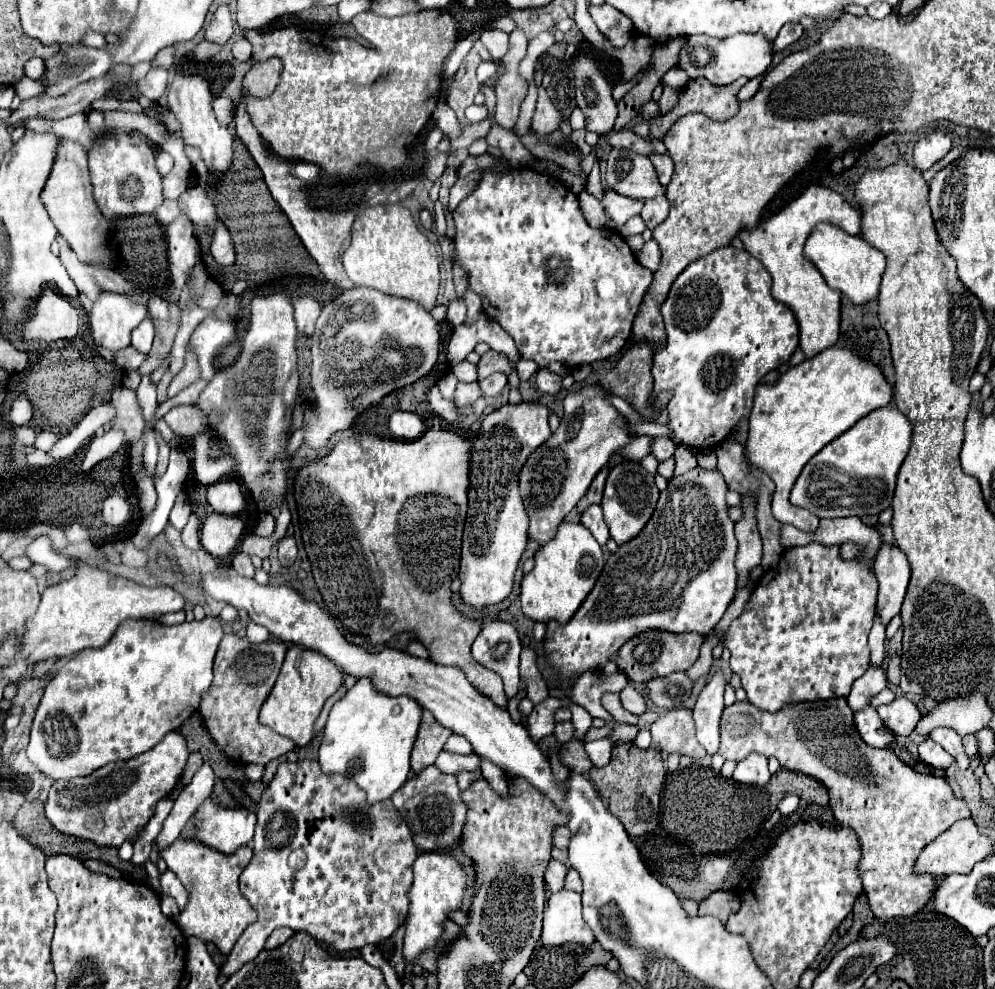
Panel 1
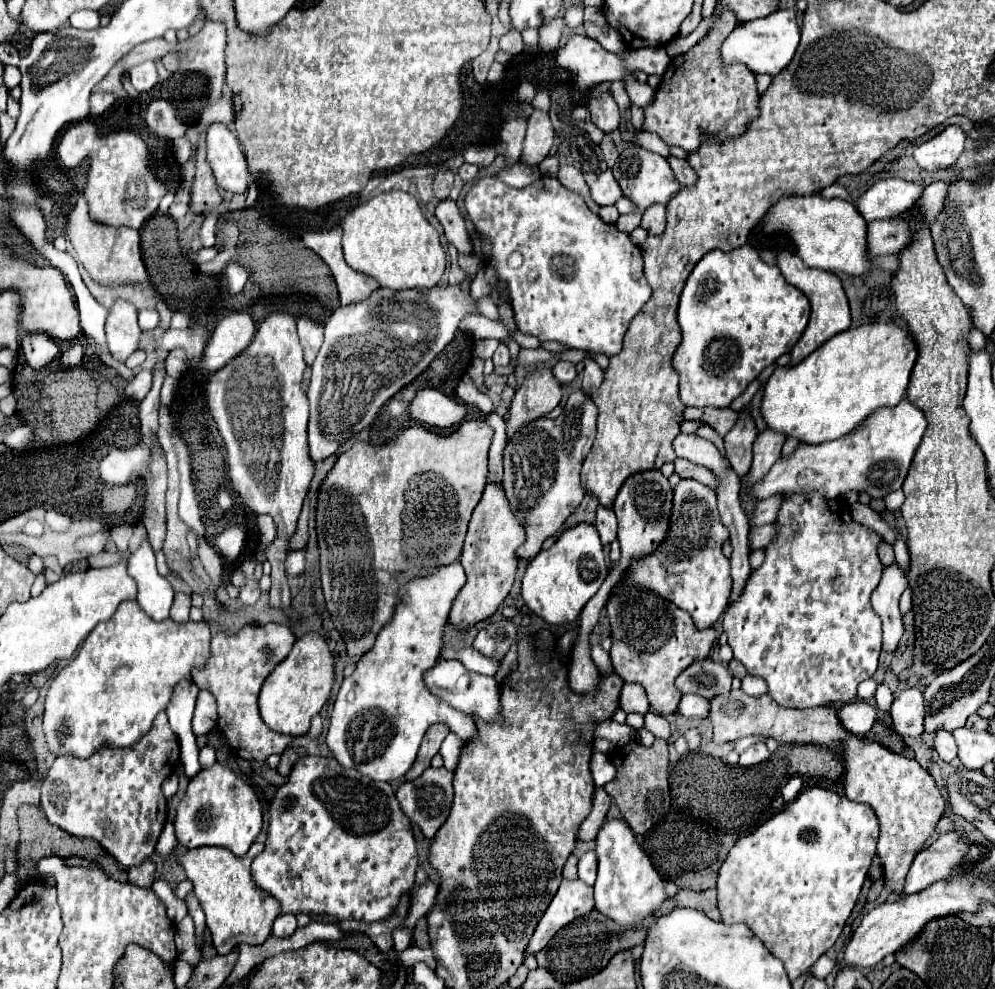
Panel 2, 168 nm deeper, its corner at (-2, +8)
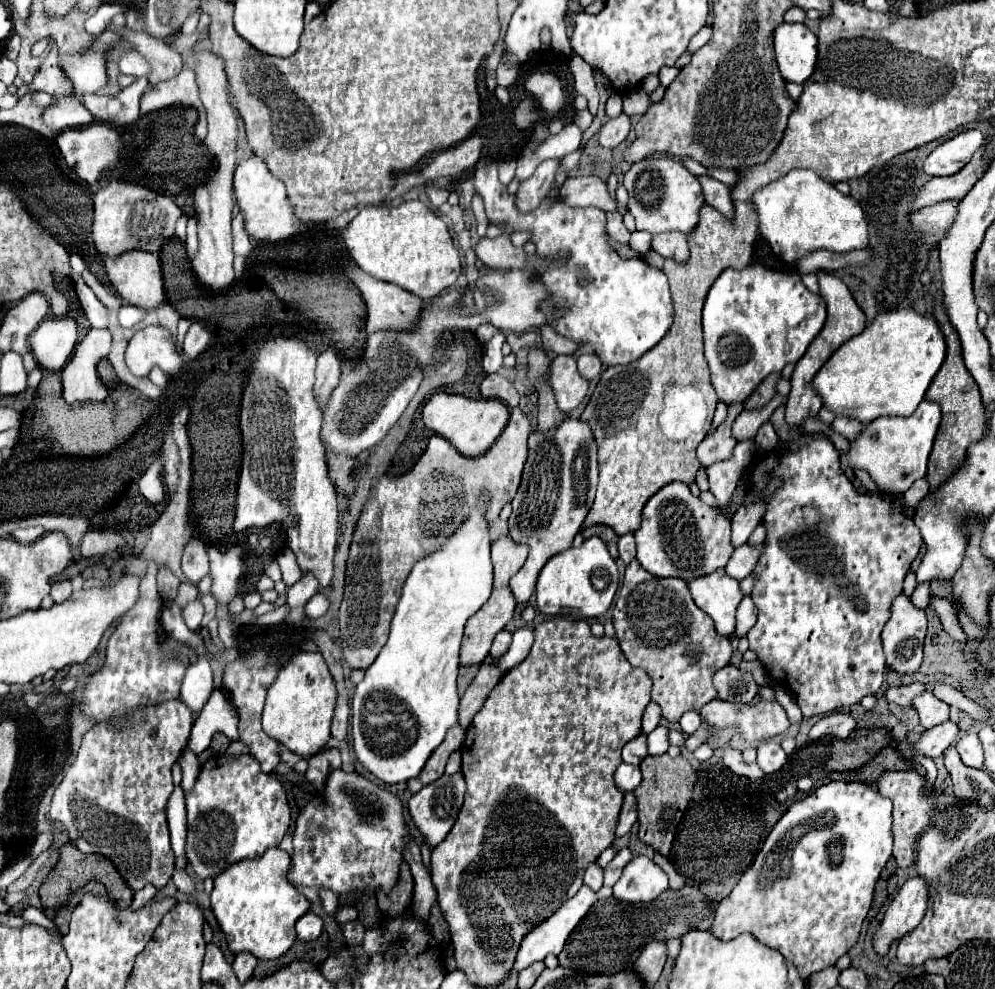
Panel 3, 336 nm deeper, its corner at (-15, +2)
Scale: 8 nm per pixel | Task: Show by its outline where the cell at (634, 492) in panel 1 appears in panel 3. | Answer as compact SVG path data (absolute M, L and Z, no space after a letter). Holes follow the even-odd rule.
M683 482L663 486L647 500L641 514L641 526L633 534L637 542L637 562L659 578L675 576L693 580L711 574L717 568L725 568L735 550L731 546L731 522L693 496Z

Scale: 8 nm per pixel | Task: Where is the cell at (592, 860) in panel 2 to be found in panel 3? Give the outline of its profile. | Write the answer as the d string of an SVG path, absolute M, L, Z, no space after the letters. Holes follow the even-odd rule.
M623 848L623 850L619 850L619 852L613 856L613 860L603 868L605 886L613 886L613 884L619 880L619 876L621 876L625 864L627 864L631 858L633 858L633 854L629 852L629 848Z

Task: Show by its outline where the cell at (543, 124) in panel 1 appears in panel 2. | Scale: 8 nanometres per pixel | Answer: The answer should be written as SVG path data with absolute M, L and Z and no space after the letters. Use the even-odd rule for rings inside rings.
M534 110L534 114L528 118L528 130L520 162L530 168L538 168L538 164L548 156L552 142L554 142L554 128L548 114Z

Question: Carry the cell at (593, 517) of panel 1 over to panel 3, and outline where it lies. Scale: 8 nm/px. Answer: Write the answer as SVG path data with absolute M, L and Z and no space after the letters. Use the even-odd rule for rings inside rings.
M627 532L627 534L619 536L617 548L619 548L619 558L621 558L625 564L629 564L629 562L635 558L635 540L633 540L633 534Z

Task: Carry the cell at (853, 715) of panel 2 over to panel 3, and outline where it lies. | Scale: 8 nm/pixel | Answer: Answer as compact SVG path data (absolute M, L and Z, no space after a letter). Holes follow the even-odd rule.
M833 712L823 716L807 734L809 740L817 740L823 736L835 736L835 738L847 738L857 728L857 722L845 714L845 712Z

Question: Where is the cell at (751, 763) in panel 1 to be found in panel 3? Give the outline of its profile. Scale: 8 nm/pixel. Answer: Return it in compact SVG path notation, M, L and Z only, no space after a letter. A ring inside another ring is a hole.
M767 740L757 746L757 764L763 772L767 772L767 774L777 772L785 762L787 762L787 754L783 752L779 742Z

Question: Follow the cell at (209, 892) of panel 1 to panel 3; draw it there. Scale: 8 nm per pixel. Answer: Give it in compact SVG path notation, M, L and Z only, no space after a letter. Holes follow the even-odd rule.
M267 848L265 854L257 860L243 860L243 862L235 862L235 866L229 866L227 870L223 870L221 874L217 874L213 878L213 892L211 892L211 908L213 914L227 938L229 950L233 954L239 952L251 952L255 954L259 960L275 960L281 954L285 954L293 942L295 942L295 928L293 924L297 922L297 918L301 918L307 910L309 910L309 902L307 898L287 882L285 872L289 868L289 854L281 848Z

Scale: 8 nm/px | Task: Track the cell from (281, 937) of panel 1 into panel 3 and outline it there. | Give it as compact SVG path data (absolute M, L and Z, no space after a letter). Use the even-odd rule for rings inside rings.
M307 912L303 914L297 922L295 922L295 932L297 932L297 938L303 940L303 942L311 942L315 940L323 930L323 920L319 916L315 916L313 912Z

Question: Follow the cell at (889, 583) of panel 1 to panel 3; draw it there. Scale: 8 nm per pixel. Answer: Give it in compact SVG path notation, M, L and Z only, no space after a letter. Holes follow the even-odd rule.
M905 592L895 598L891 606L891 618L883 628L883 650L889 668L901 674L917 672L923 658L923 638L927 632L927 618Z

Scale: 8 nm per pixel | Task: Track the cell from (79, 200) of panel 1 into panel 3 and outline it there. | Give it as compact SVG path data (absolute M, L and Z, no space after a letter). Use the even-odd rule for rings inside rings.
M129 250L129 252L123 252L115 258L103 254L103 264L105 264L107 278L111 280L113 288L117 290L117 294L125 302L129 302L137 308L145 308L145 310L153 310L165 302L164 281L157 253L145 252L145 250Z

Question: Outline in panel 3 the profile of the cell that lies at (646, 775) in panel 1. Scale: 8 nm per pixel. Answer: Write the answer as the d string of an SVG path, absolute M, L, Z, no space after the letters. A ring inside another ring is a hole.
M669 754L647 756L639 764L639 768L641 768L643 780L633 790L633 796L637 800L637 810L639 810L639 838L645 844L651 844L659 854L667 856L671 850L675 830L677 830L677 826L683 818L683 812L691 800L691 794L693 794L695 770L681 754L677 758L671 758Z

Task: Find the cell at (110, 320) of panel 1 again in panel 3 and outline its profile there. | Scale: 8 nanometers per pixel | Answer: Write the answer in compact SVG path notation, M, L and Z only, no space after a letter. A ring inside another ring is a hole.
M147 326L133 334L129 340L125 360L135 376L147 376L153 366L159 366L169 376L177 376L185 360L175 352L175 342L169 340L171 334L159 326Z

